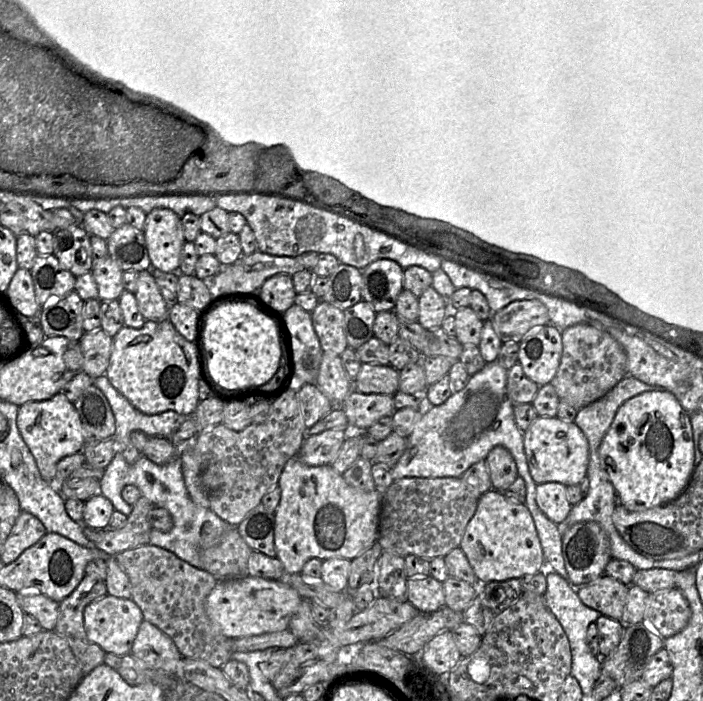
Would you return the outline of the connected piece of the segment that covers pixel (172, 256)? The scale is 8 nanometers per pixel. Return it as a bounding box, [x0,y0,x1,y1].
[143,210,186,272]

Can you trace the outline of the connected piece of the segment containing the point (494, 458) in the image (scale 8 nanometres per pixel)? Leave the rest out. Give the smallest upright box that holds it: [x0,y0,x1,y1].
[484,446,519,490]

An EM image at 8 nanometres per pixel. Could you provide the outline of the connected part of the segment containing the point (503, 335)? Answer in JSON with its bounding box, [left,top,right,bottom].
[490,300,550,343]

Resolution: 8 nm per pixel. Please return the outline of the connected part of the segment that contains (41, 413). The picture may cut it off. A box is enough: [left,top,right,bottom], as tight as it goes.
[17,393,85,484]

